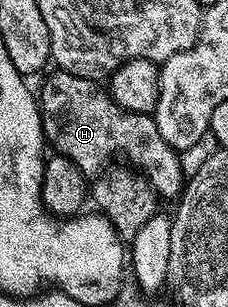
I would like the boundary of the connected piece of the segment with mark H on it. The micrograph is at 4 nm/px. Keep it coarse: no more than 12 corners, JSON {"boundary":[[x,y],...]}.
{"boundary":[[48,72],[43,136],[87,179],[120,153],[160,198],[185,184],[154,116],[100,82]]}

